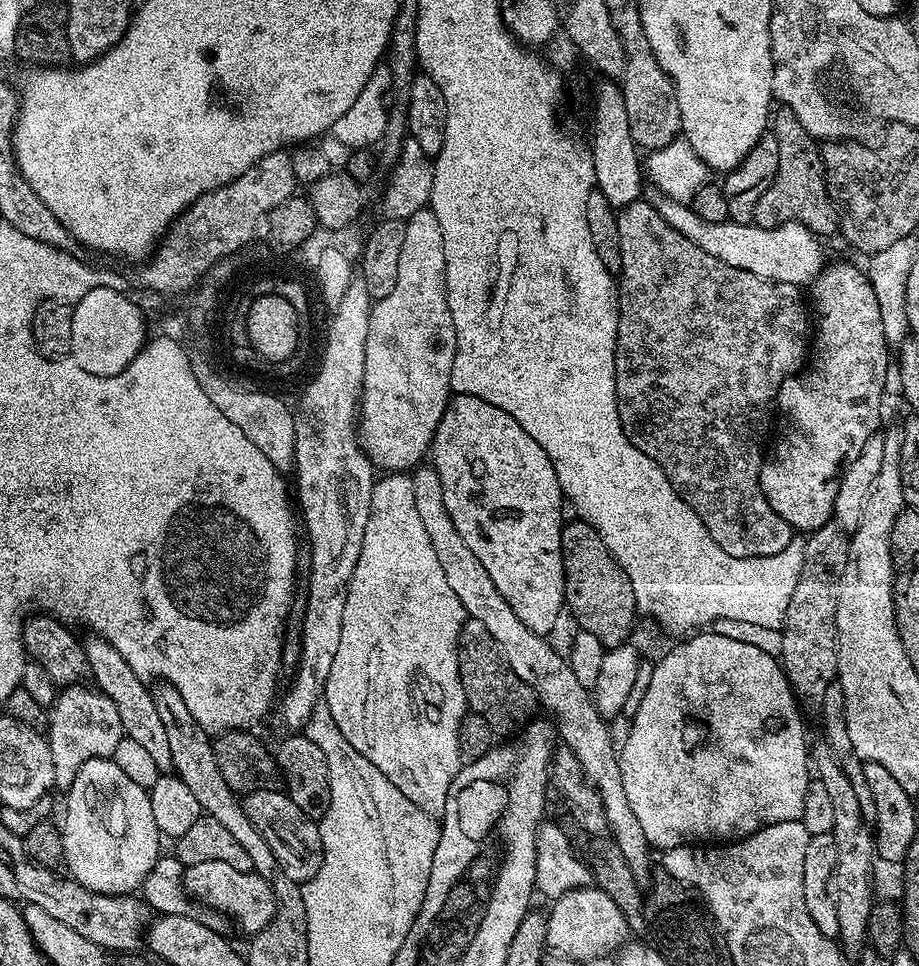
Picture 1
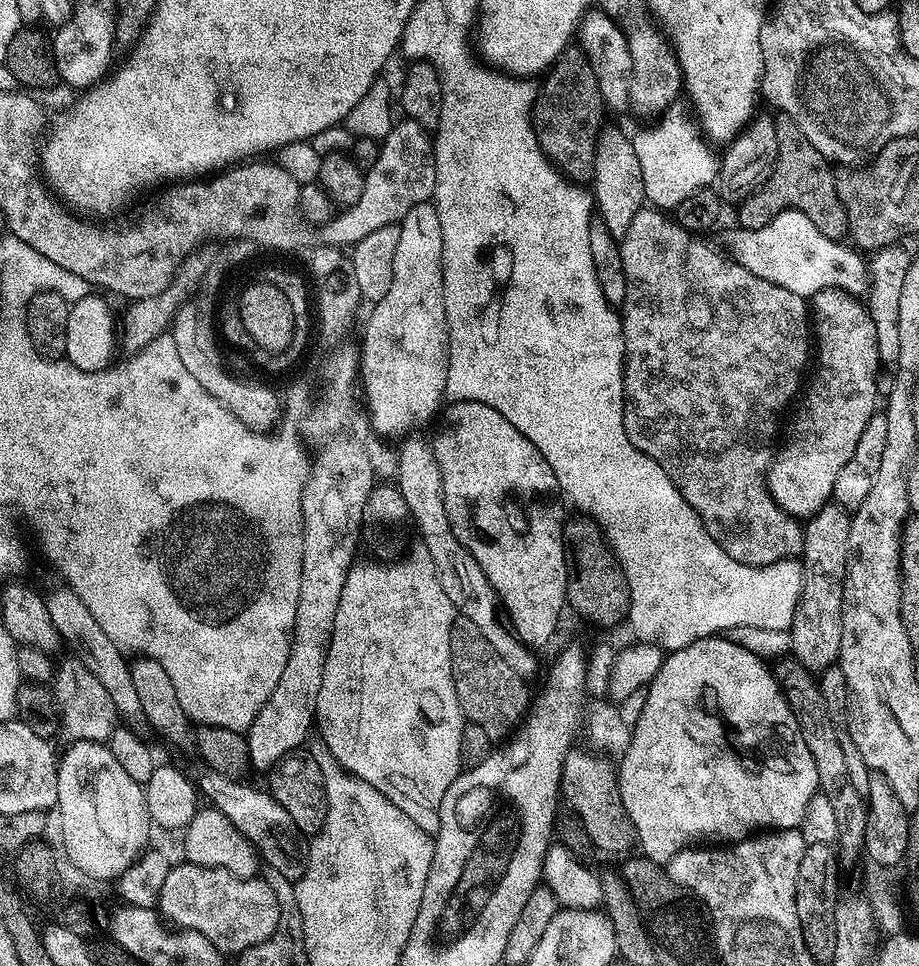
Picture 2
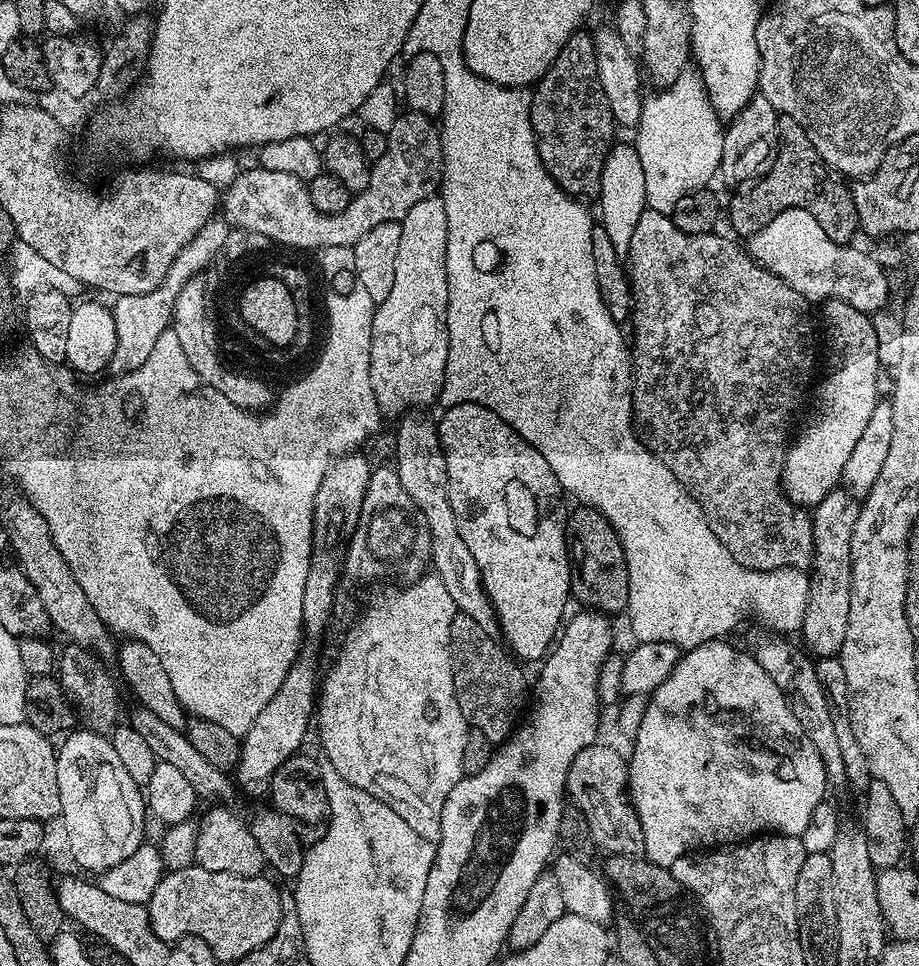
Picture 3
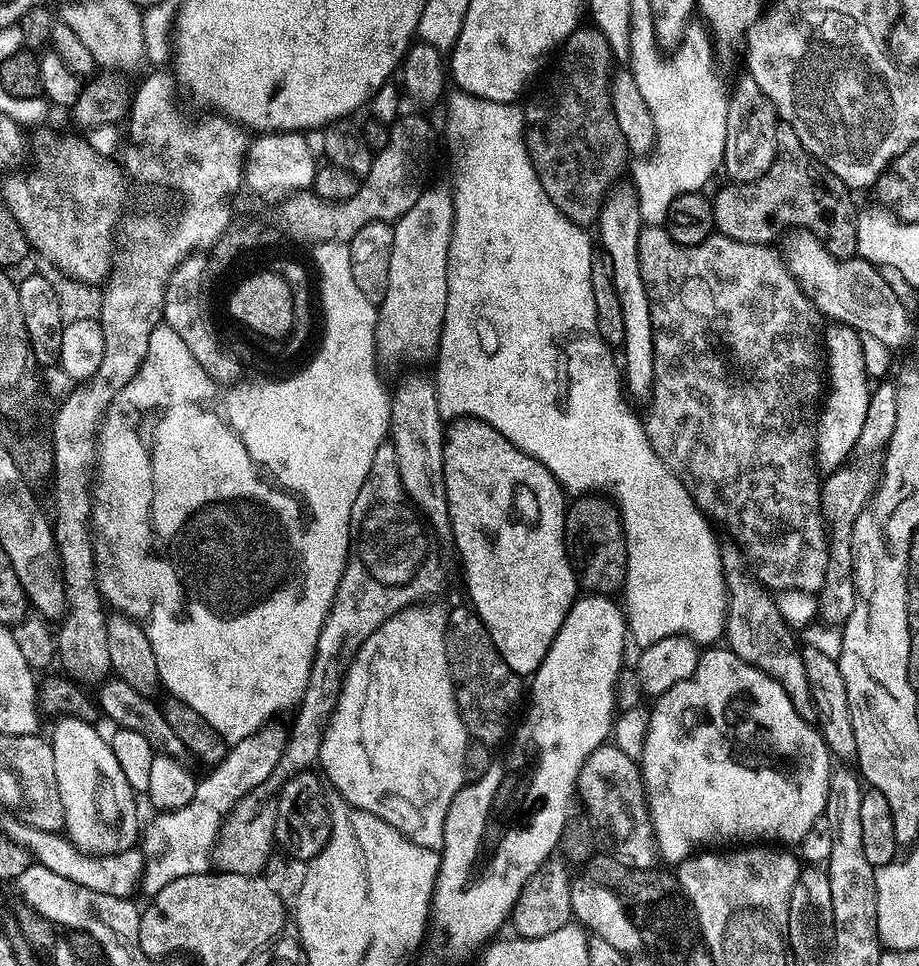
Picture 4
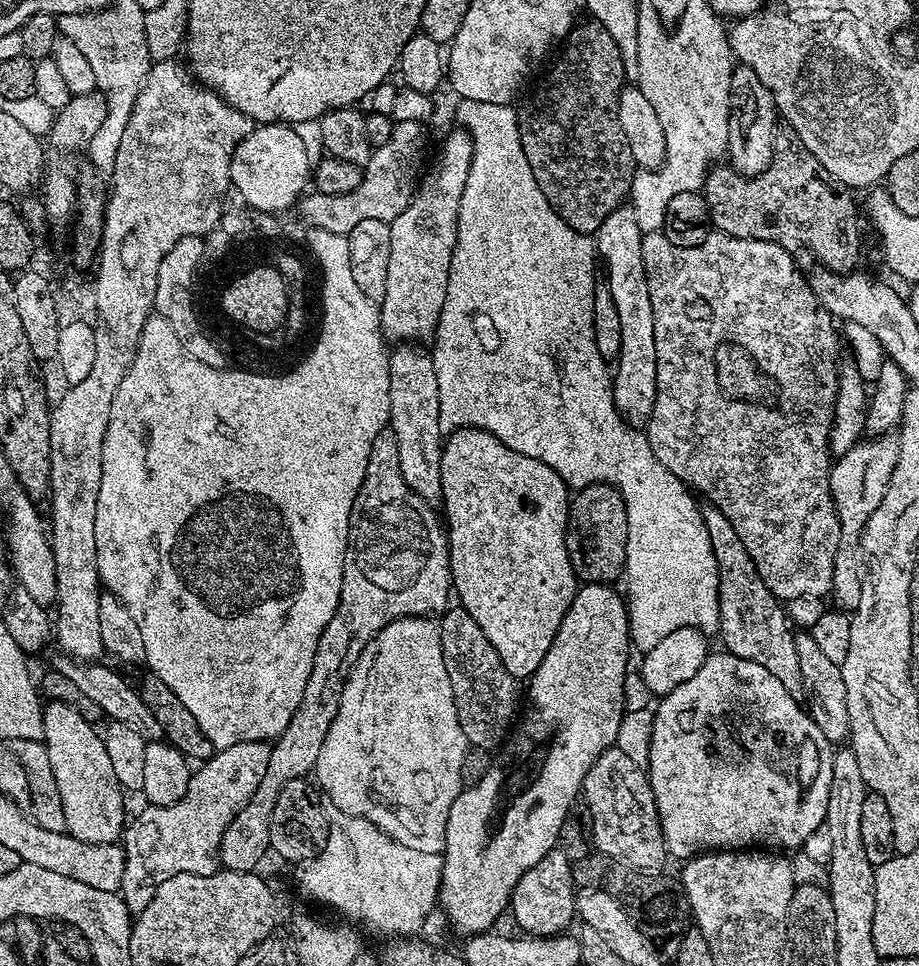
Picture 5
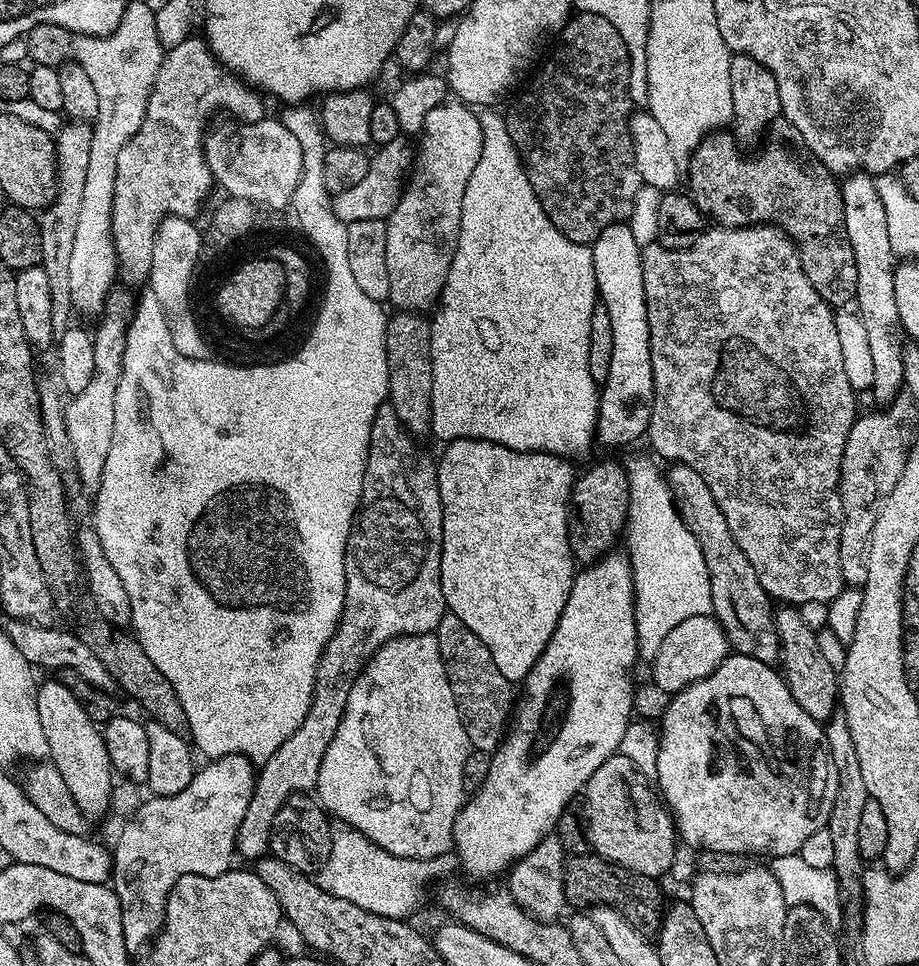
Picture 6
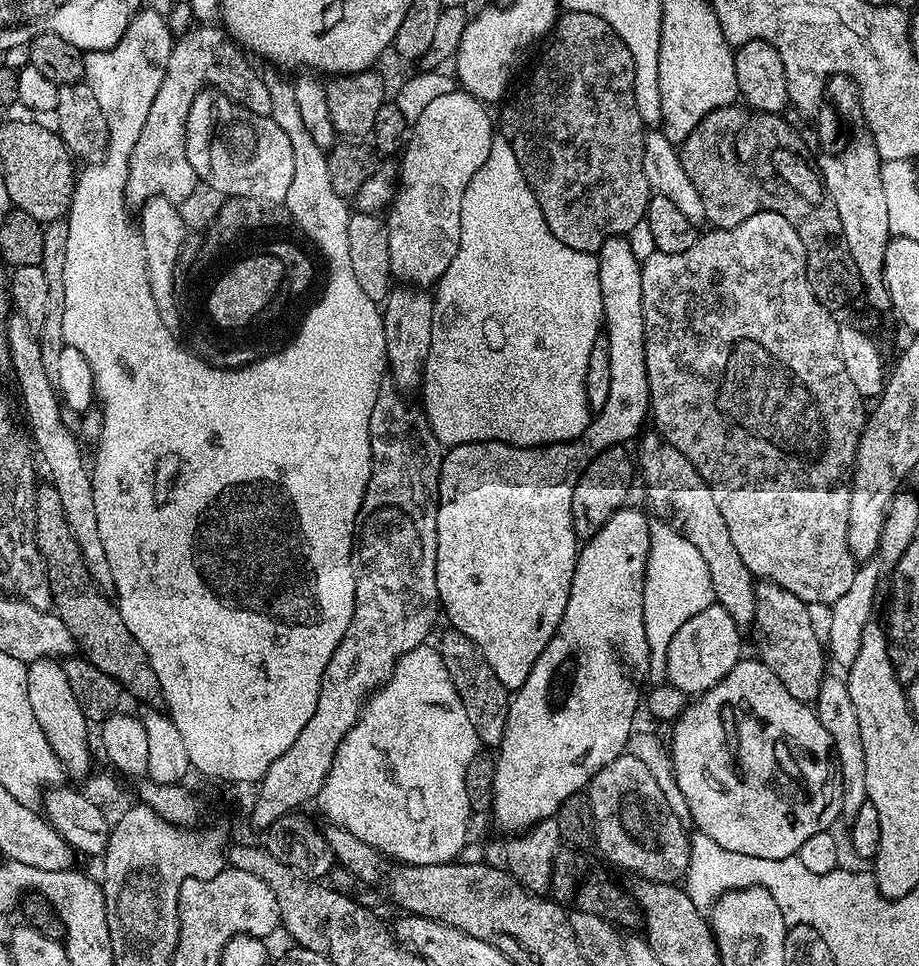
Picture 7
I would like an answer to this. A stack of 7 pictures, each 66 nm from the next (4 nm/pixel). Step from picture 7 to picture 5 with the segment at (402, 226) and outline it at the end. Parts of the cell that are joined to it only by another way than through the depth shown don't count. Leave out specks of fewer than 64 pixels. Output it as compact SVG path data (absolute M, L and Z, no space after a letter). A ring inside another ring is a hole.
M455 131L445 138L436 165L432 164L420 180L410 206L390 221L386 298L378 307L380 330L392 342L431 341L442 314L442 302L446 302L446 286L458 234L458 210L472 161L472 140L467 132Z

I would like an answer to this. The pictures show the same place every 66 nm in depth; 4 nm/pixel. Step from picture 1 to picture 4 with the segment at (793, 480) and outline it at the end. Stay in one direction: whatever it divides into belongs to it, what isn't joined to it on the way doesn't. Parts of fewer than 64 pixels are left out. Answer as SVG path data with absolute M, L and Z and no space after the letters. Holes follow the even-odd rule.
M845 326L833 328L836 329L829 336L827 333L826 336L826 395L823 397L822 407L819 409L818 419L814 424L814 460L818 468L818 463L820 463L821 469L819 468L819 471L824 474L845 467L849 463L848 455L853 455L856 452L858 434L862 431L866 419L866 406L870 406L873 389L868 371L864 365L866 348L865 345L860 345L860 340L862 341L861 333Z

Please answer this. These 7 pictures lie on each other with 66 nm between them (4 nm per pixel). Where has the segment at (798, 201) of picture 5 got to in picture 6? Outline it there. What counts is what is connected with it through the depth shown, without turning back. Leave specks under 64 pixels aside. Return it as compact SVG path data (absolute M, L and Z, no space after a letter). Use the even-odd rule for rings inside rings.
M781 118L773 122L772 127L766 133L766 139L763 141L762 147L759 149L759 152L761 152L757 160L747 160L744 157L747 155L739 147L731 146L732 148L724 148L724 134L723 131L719 130L713 132L711 135L707 135L687 161L686 176L687 179L688 176L692 179L690 195L696 201L696 205L702 209L709 221L715 222L722 228L751 228L753 226L775 226L780 228L786 233L788 239L795 244L797 250L800 251L802 270L806 274L806 278L810 278L810 282L815 286L816 293L820 295L820 299L833 306L839 306L839 304L851 305L854 300L852 291L856 287L856 263L854 262L854 250L850 246L847 234L844 232L844 203L842 202L842 194L840 193L841 181L812 153L810 146L806 146L802 134L798 134L798 129L788 120Z

